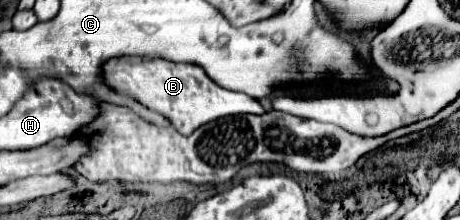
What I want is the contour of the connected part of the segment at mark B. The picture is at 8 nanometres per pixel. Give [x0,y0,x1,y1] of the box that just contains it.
[103,56,263,134]

